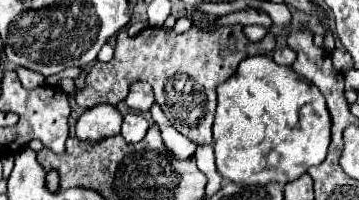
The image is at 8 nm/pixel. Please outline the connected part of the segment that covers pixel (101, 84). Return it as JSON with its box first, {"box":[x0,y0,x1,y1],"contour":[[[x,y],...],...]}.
{"box":[75,24,249,144],"contour":[[[241,24],[209,28],[191,26],[183,34],[165,28],[145,28],[137,36],[129,36],[127,30],[121,30],[117,34],[113,60],[93,62],[83,90],[75,94],[75,102],[81,108],[91,108],[95,104],[117,106],[127,98],[131,84],[143,80],[153,86],[155,102],[183,136],[195,144],[211,144],[211,126],[217,106],[215,88],[235,74],[239,62],[249,56],[247,48],[249,40]]]}

